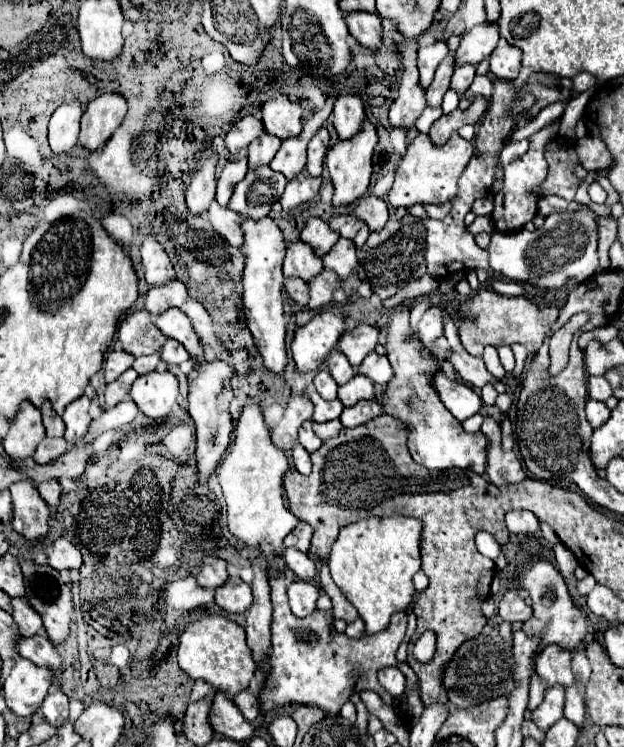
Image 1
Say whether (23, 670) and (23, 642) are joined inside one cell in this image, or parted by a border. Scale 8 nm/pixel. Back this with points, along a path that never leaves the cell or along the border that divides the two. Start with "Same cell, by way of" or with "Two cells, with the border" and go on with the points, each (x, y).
Two cells, with the border (19, 657), (29, 659), (32, 663), (35, 663), (37, 666), (50, 667), (55, 676)

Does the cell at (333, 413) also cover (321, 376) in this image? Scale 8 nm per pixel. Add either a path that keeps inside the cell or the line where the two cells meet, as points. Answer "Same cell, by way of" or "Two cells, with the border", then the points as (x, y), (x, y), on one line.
Two cells, with the border (313, 390), (315, 392), (318, 392), (324, 399), (326, 399), (326, 401), (331, 401), (337, 398)

